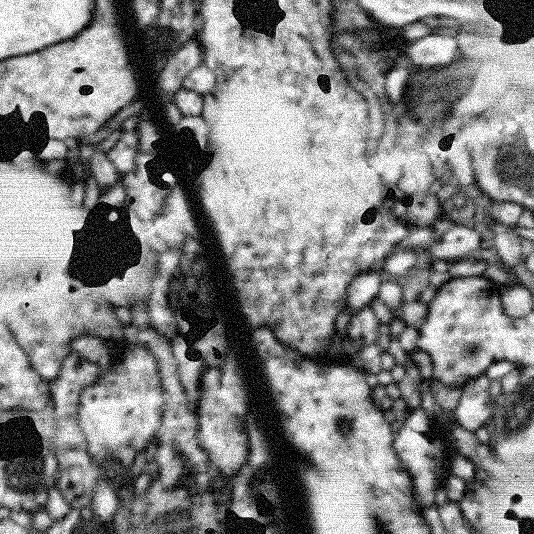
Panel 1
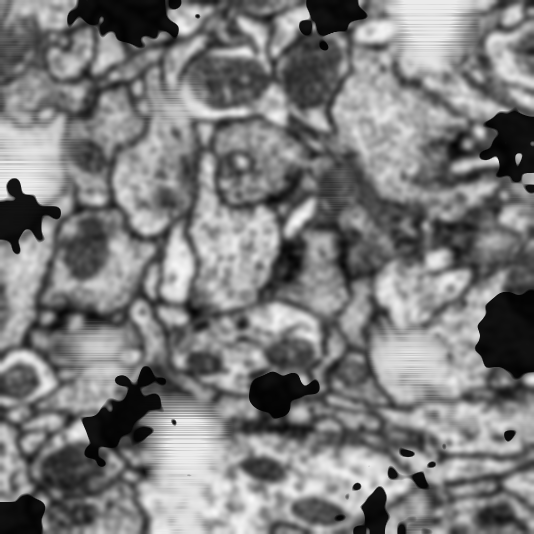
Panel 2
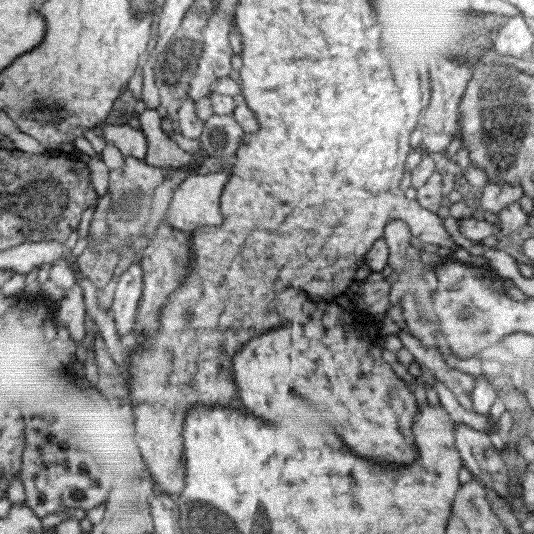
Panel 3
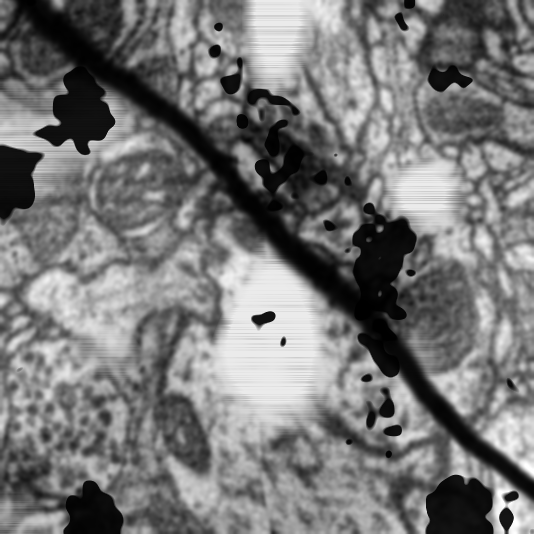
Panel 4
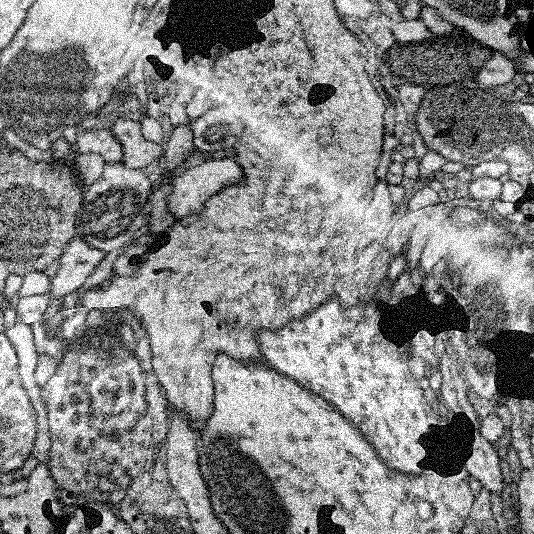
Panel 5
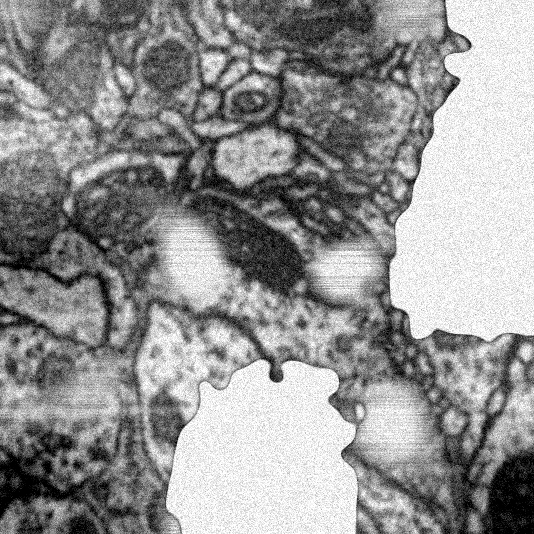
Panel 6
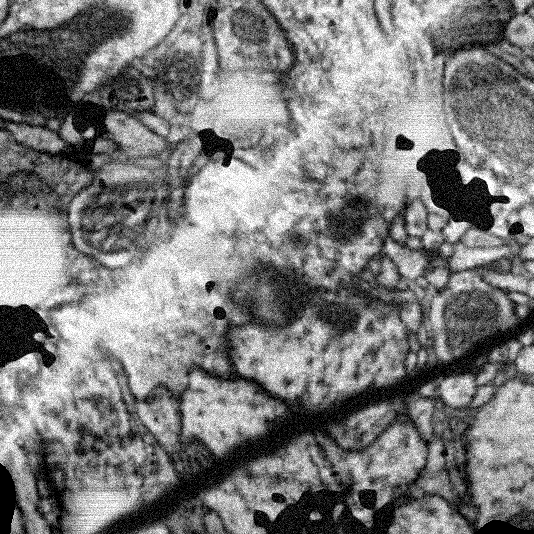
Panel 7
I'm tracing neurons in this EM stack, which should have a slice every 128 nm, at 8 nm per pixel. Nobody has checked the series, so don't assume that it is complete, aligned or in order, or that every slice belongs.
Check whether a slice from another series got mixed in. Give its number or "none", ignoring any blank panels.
2

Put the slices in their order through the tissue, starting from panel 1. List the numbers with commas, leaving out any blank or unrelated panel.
1, 3, 5, 7, 4, 6

